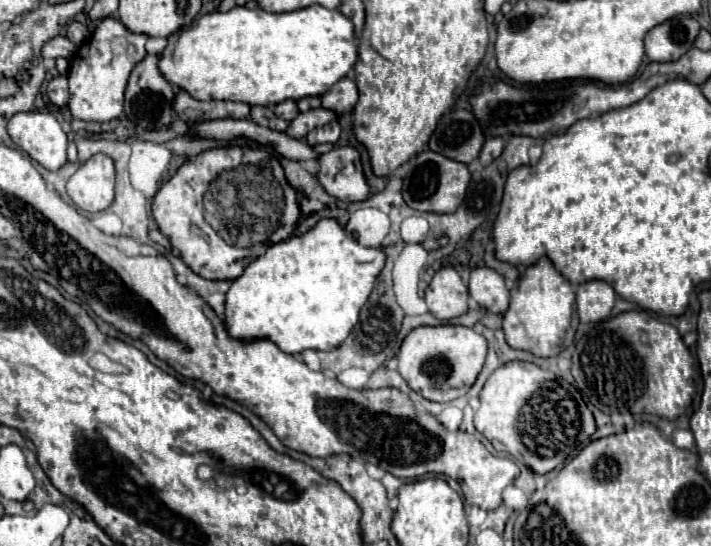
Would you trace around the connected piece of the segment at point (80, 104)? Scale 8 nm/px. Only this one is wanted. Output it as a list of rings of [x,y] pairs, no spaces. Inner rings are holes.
[[[106,17],[98,23],[90,41],[84,43],[70,59],[68,109],[72,117],[82,121],[112,121],[122,115],[124,89],[132,69],[146,57],[146,41],[148,35],[128,31],[128,27],[116,17]]]

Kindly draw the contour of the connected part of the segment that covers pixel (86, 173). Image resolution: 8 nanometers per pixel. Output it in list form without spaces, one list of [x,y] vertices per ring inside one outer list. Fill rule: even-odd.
[[[98,153],[78,167],[68,179],[66,189],[76,207],[98,213],[108,209],[114,201],[114,177],[114,161],[108,155]]]

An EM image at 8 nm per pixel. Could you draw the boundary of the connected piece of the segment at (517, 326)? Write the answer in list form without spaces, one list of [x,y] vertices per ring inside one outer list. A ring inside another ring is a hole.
[[[540,257],[538,263],[524,269],[518,281],[518,295],[512,297],[510,307],[504,313],[502,329],[506,333],[508,345],[530,351],[538,357],[552,357],[562,353],[574,341],[576,333],[578,321],[574,321],[574,303],[576,293],[572,283],[554,269],[548,257]]]

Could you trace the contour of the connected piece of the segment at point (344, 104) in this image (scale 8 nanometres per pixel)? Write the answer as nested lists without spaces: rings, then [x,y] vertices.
[[[344,77],[328,93],[322,95],[322,107],[324,109],[336,109],[336,113],[346,113],[352,111],[358,101],[358,87],[354,79]]]

